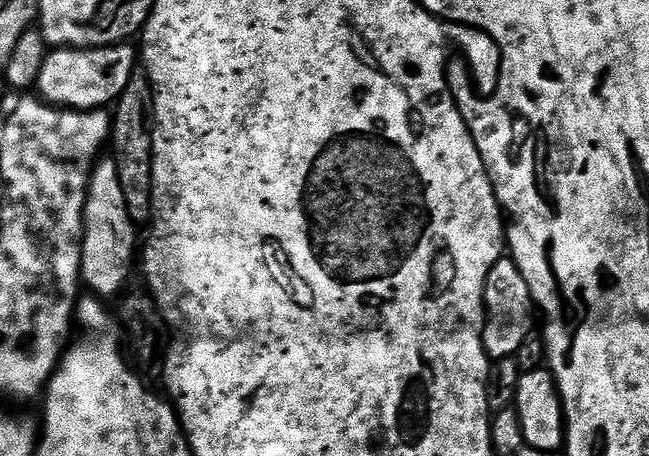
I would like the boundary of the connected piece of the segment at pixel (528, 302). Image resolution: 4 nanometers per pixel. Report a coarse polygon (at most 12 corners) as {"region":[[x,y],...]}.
{"region":[[502,258],[484,287],[489,361],[533,335],[532,291]]}

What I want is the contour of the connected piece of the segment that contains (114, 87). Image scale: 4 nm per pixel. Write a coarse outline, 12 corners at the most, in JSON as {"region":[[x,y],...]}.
{"region":[[125,42],[49,51],[39,95],[61,108],[100,110],[137,71]]}

